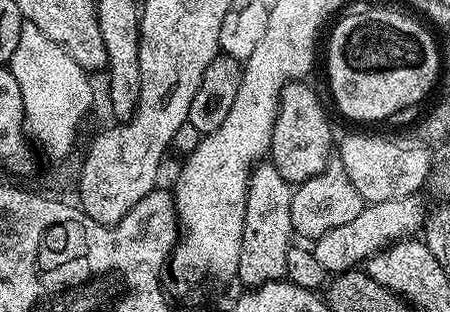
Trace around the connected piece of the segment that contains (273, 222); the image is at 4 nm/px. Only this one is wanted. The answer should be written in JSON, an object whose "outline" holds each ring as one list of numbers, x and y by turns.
{"outline":[[262,161,253,168,243,217,243,249,239,249,239,269,236,273,236,278,241,279,242,288,256,289,265,283,286,278,289,266,285,257,295,239,291,225,293,192,294,188,282,177,279,169,273,167,272,162]]}

